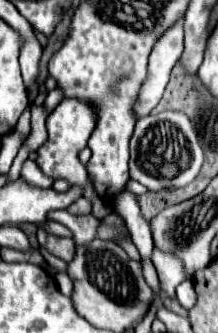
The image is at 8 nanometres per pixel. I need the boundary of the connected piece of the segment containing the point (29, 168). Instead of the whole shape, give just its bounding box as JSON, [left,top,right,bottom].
[21,159,53,189]

